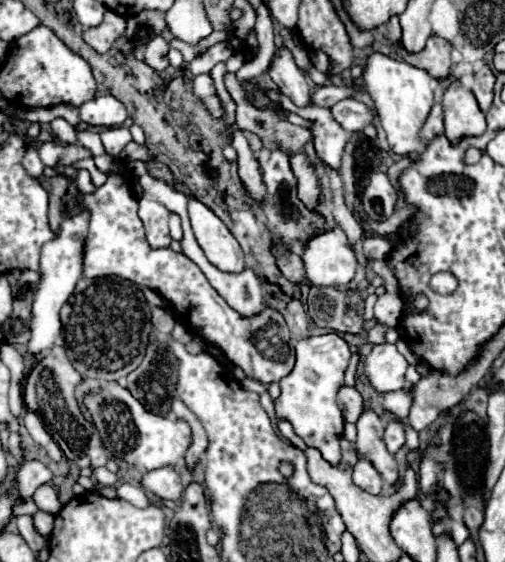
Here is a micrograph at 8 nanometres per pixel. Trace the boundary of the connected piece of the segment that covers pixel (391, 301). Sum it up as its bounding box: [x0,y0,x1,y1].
[374,293,402,327]

